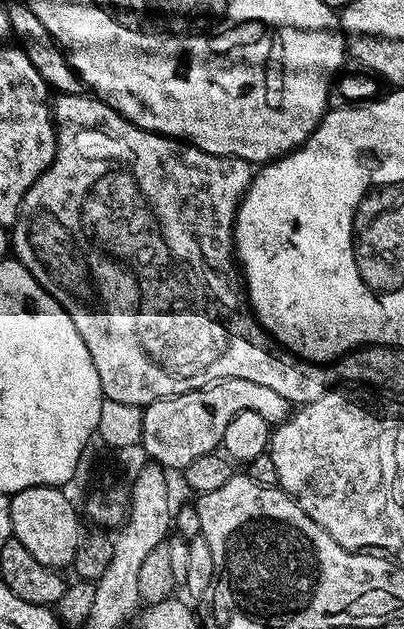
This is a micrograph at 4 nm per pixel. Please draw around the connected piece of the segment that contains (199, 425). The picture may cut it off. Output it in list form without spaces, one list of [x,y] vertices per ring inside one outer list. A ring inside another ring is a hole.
[[[223,379],[144,406],[140,448],[145,448],[149,456],[146,458],[162,469],[183,471],[195,463],[199,455],[218,452],[223,431],[227,431],[228,424],[235,419],[235,415],[239,415],[239,411],[256,411],[267,419],[270,427],[276,427],[288,419],[291,406],[283,395],[271,391],[271,387],[262,387],[260,383],[248,379]]]

